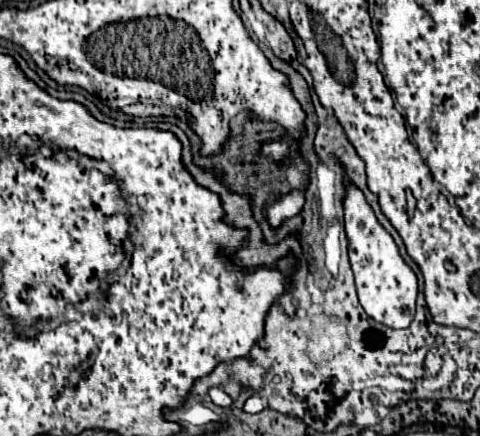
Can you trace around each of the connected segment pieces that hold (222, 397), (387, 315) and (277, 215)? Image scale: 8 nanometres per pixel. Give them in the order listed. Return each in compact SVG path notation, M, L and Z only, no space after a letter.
M218 387L211 388L208 392L208 396L215 405L221 408L228 408L233 404L233 400Z
M345 179L343 211L345 211L345 233L349 239L349 261L355 273L359 303L363 305L369 317L373 317L383 325L389 325L395 329L409 327L409 323L415 317L417 277L399 255L399 249L393 237L377 221L363 191L357 185L353 185L353 181L349 179Z
M295 191L283 199L279 199L273 207L267 209L267 217L269 223L281 223L287 217L293 217L295 213L299 213L299 209L303 207L303 191Z

